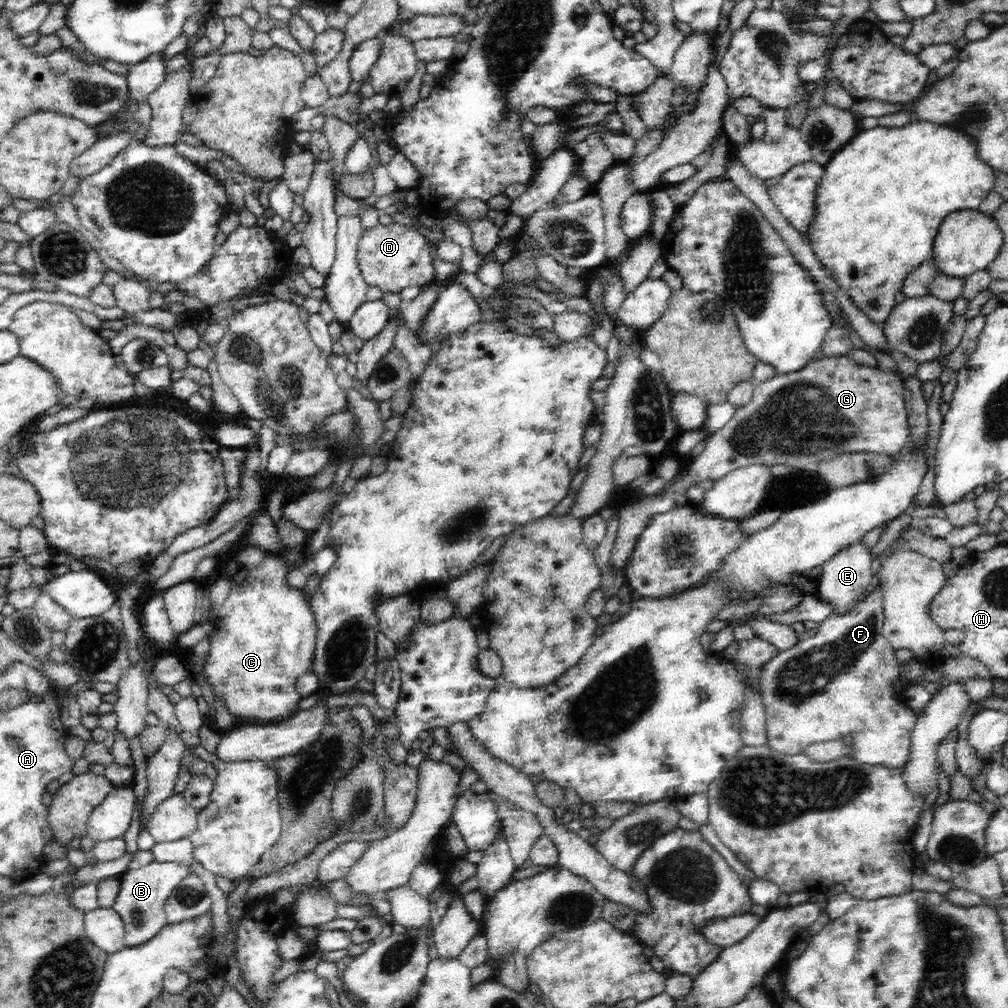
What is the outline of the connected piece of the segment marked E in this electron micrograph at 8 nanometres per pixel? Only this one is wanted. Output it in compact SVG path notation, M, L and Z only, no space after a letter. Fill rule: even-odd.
M858 540L854 544L847 545L846 548L839 549L830 560L822 564L822 575L817 579L815 596L832 606L831 616L846 614L859 603L858 600L863 597L872 582L871 562L870 550L866 549L862 540Z

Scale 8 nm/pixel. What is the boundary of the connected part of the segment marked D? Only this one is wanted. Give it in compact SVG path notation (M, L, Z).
M398 223L390 226L378 226L374 230L368 230L362 234L358 246L358 265L362 271L364 281L370 286L378 286L384 292L397 292L406 286L429 286L434 283L436 271L432 266L432 248L430 241L419 231L410 227L404 227Z

